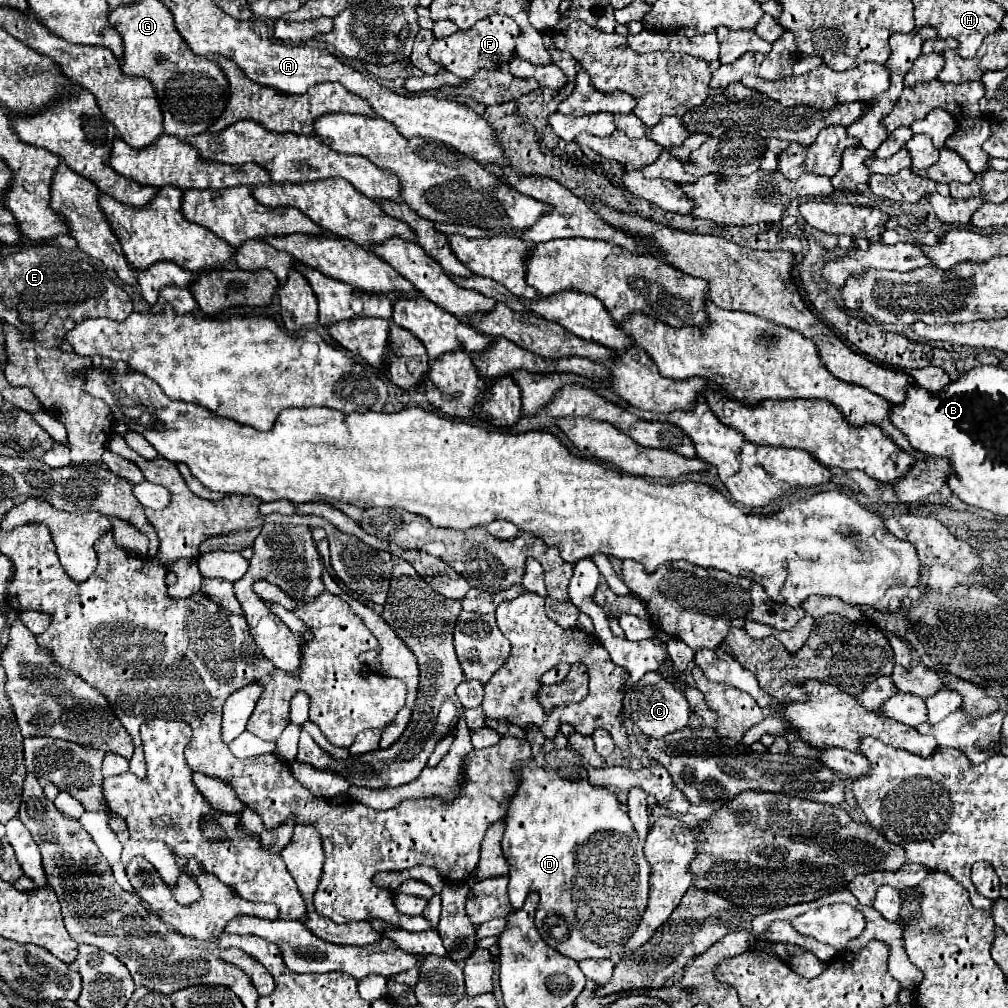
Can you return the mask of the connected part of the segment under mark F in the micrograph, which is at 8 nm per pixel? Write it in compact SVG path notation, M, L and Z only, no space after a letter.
M490 16L486 20L480 20L476 26L472 26L470 30L458 30L456 34L436 40L432 44L432 48L428 50L428 56L440 64L444 70L460 76L460 78L470 78L478 68L486 70L496 70L504 64L508 64L508 60L514 56L514 44L518 38L520 30L518 24L508 18L508 16Z

